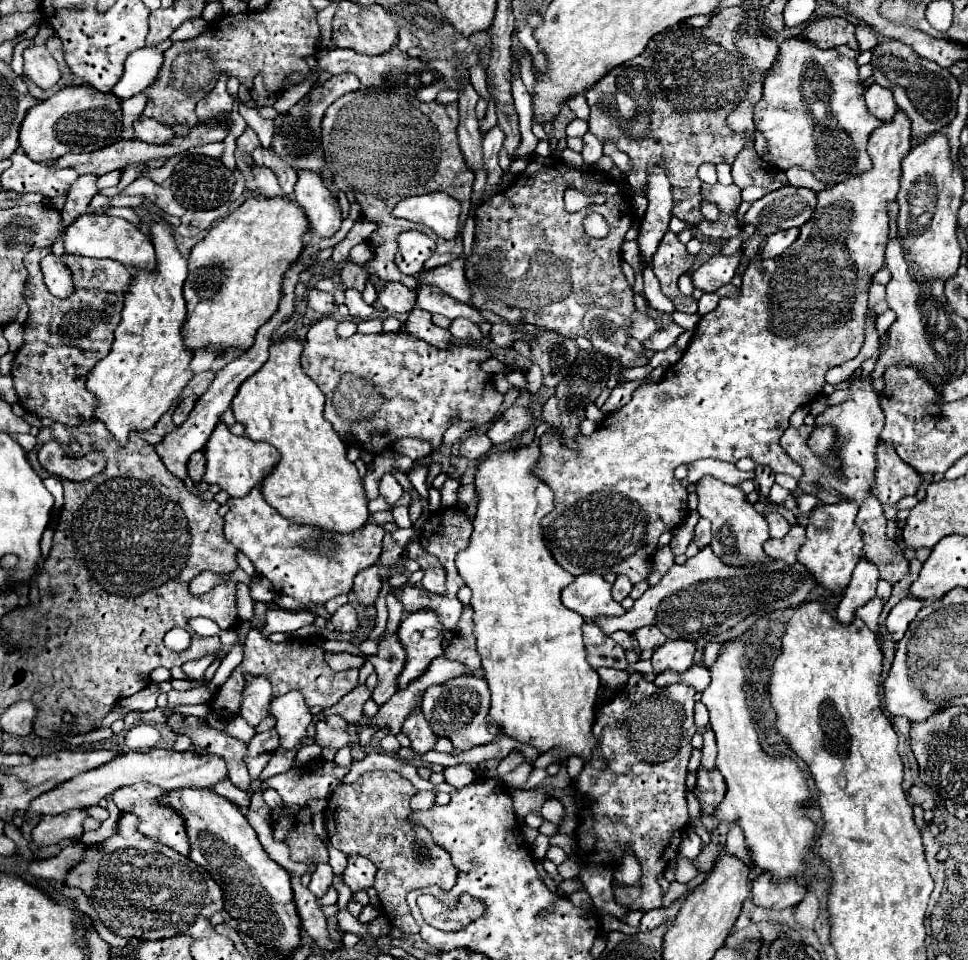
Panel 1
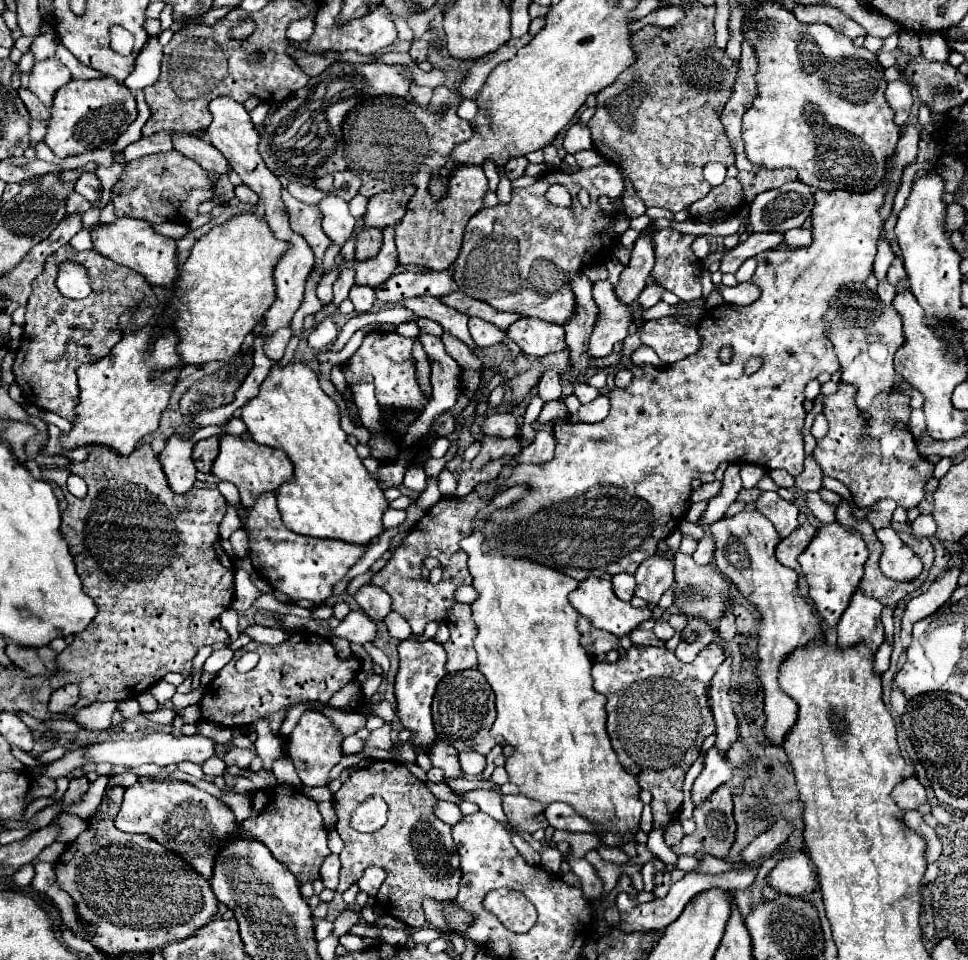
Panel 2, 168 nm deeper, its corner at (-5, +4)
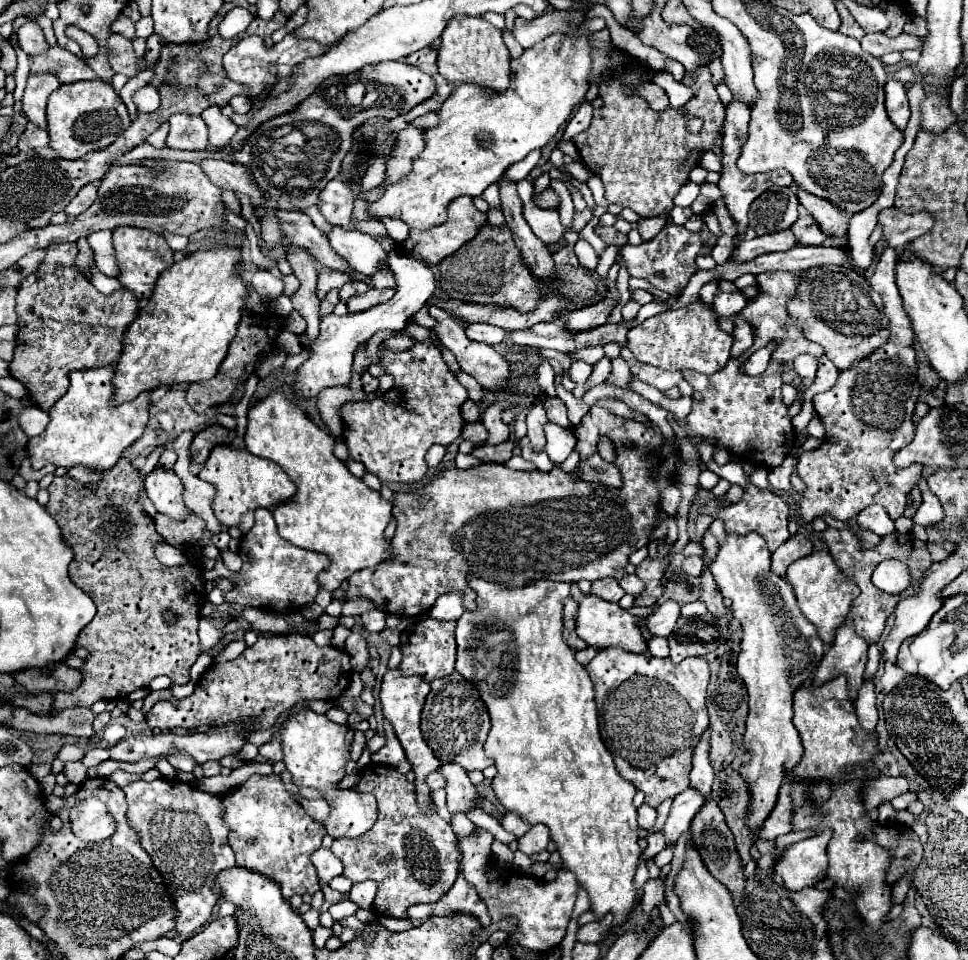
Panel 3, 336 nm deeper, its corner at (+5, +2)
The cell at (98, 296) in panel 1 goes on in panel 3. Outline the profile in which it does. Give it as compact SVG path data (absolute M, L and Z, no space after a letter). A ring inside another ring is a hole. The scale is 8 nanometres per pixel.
M76 243L50 245L46 259L36 273L22 281L16 295L20 329L10 375L26 387L30 403L46 413L68 391L68 373L72 369L102 367L118 361L124 333L140 311L140 301L124 287L112 295L98 293L88 277L74 269L76 257Z

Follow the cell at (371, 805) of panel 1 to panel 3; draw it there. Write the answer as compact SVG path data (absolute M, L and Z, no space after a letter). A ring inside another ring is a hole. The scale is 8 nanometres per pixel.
M368 763L362 771L358 771L358 783L352 789L378 797L378 821L358 839L336 839L332 853L342 861L342 875L352 883L364 879L374 879L378 883L372 907L378 915L408 919L410 905L434 903L454 885L460 861L456 835L440 815L424 815L420 811L414 783L392 767Z

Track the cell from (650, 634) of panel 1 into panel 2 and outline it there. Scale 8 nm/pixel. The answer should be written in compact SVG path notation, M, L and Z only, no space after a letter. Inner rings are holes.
M662 617L660 619L656 619L656 625L654 625L654 633L656 633L656 637L658 639L662 639L662 641L668 641L676 631L670 627L670 623L668 621L664 621Z

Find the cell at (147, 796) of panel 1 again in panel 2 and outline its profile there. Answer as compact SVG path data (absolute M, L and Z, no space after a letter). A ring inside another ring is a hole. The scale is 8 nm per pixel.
M180 781L134 783L128 787L122 807L116 815L116 827L124 833L150 835L168 851L182 857L206 881L212 879L214 861L222 845L242 835L240 823L222 799Z

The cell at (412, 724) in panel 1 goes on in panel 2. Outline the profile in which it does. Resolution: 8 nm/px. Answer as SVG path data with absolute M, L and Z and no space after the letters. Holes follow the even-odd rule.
M436 741L428 751L432 765L440 767L448 779L460 779L464 777L464 771L460 769L458 751L452 745L446 745L444 741Z

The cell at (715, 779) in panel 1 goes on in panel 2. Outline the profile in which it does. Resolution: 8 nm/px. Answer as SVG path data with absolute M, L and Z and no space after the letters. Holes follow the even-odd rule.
M728 785L720 787L720 791L714 791L704 805L694 809L696 819L696 831L692 835L684 835L684 839L672 847L676 855L694 855L696 851L704 851L708 855L714 855L718 859L728 857L728 851L736 837L736 821L732 815L732 791Z

